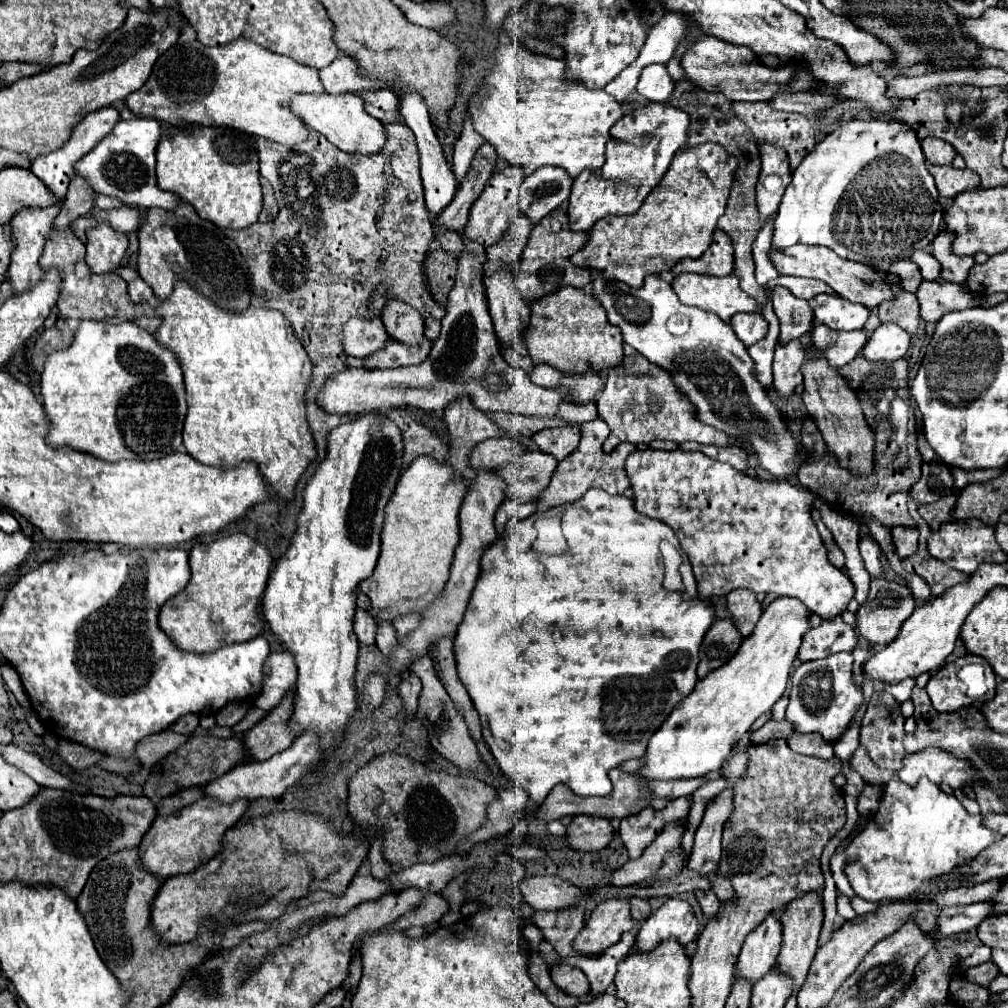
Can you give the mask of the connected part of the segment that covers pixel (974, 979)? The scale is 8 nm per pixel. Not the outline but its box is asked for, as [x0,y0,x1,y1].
[965,961,999,987]

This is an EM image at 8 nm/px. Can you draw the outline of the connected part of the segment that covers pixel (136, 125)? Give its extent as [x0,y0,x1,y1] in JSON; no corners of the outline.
[75,117,179,211]

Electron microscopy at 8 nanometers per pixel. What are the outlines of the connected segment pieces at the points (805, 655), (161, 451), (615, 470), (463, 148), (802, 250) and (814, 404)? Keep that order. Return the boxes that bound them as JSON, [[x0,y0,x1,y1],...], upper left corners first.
[[799,617,857,661],[41,321,187,463],[545,419,635,507],[453,111,485,181],[771,247,899,309],[801,357,875,475]]

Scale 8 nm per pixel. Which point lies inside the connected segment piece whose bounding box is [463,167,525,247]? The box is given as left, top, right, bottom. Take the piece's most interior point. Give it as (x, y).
(496, 208)

